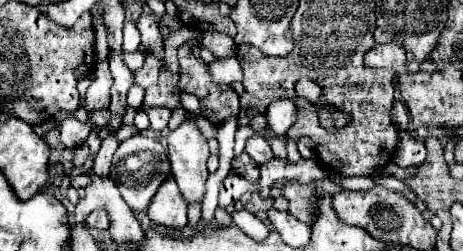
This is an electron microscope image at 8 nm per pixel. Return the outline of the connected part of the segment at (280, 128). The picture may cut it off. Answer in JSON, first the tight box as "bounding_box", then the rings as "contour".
{"bounding_box":[267,99,297,135],"contour":[[[279,99],[279,101],[273,101],[269,107],[267,107],[267,123],[271,127],[271,131],[275,135],[285,135],[287,129],[295,123],[297,119],[297,107],[291,99]]]}

